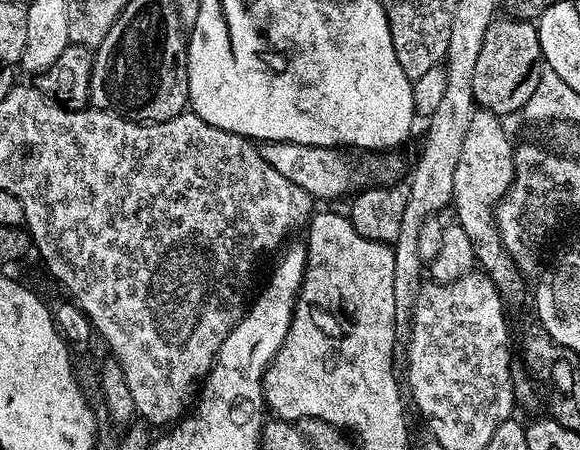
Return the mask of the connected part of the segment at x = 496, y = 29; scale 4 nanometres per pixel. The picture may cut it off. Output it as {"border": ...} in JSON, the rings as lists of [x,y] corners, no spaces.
{"border":[[[499,17],[492,20],[482,41],[480,56],[473,69],[473,97],[482,110],[500,117],[522,112],[533,97],[543,67],[539,30],[530,20]]]}

